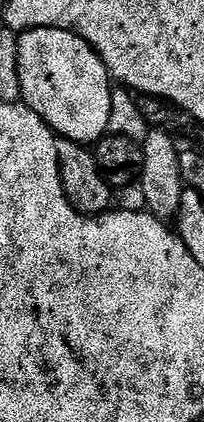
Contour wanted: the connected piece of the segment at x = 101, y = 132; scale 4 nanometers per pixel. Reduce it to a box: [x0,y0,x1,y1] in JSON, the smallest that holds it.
[17,28,113,146]

